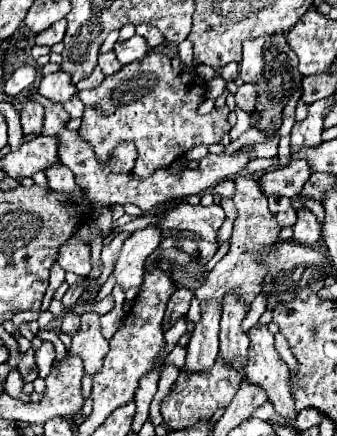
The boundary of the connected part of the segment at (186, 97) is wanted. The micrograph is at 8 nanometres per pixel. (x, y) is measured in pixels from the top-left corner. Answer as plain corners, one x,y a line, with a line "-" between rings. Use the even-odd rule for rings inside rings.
150,53
142,61
124,65
118,73
108,75
98,87
78,91
84,103
80,137
94,147
96,159
108,165
120,141
132,141
138,149
134,175
144,181
160,167
168,167
196,145
214,145
230,131
228,107
198,115
198,105
206,95
206,81
198,73
174,73
170,59
162,53

